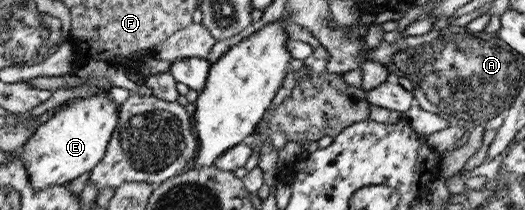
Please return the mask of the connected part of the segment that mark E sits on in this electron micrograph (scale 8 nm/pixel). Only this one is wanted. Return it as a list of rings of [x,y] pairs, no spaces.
[[[106,91],[94,94],[89,98],[72,98],[72,100],[64,102],[55,110],[56,113],[52,117],[48,118],[44,124],[38,125],[34,134],[20,148],[18,154],[24,166],[29,169],[34,189],[48,189],[56,185],[68,186],[72,180],[84,172],[96,168],[104,160],[105,154],[108,152],[109,141],[112,140],[113,132],[117,130],[120,120],[120,108],[116,102],[112,102],[112,98]]]

